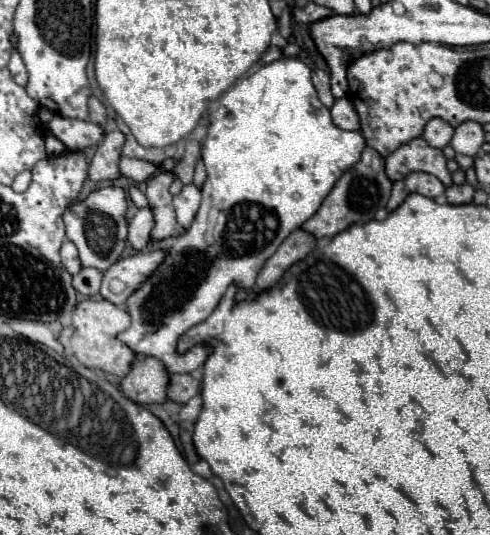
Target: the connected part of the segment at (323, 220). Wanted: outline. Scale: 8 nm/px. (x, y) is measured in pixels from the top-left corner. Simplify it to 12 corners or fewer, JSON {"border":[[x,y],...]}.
{"border":[[367,147],[319,211],[301,225],[315,239],[373,221],[391,185]]}

